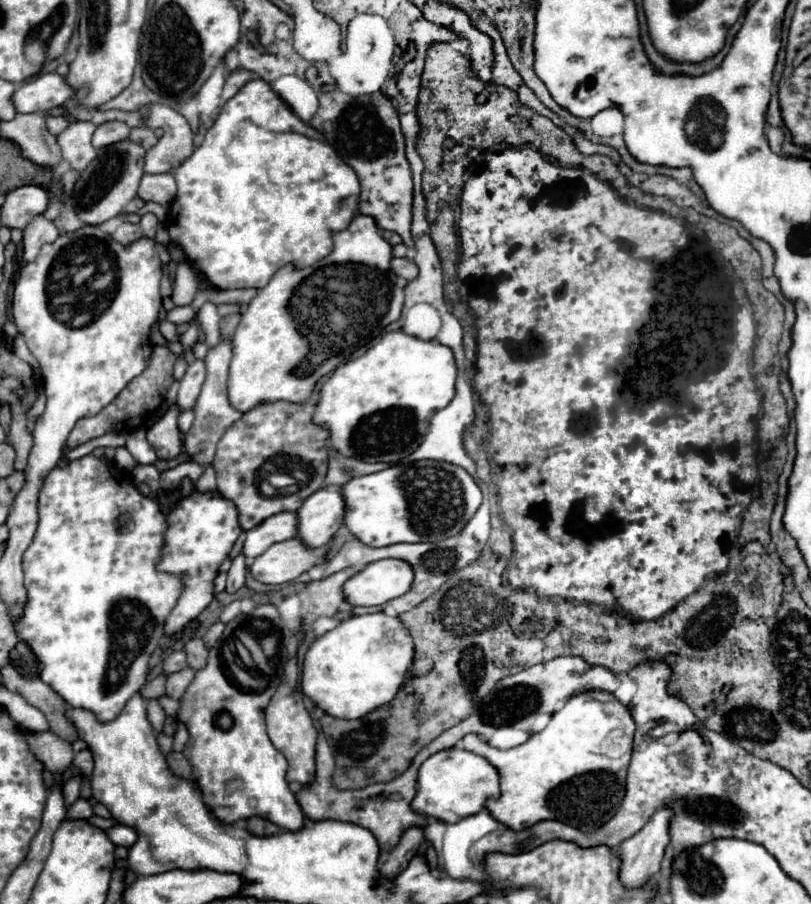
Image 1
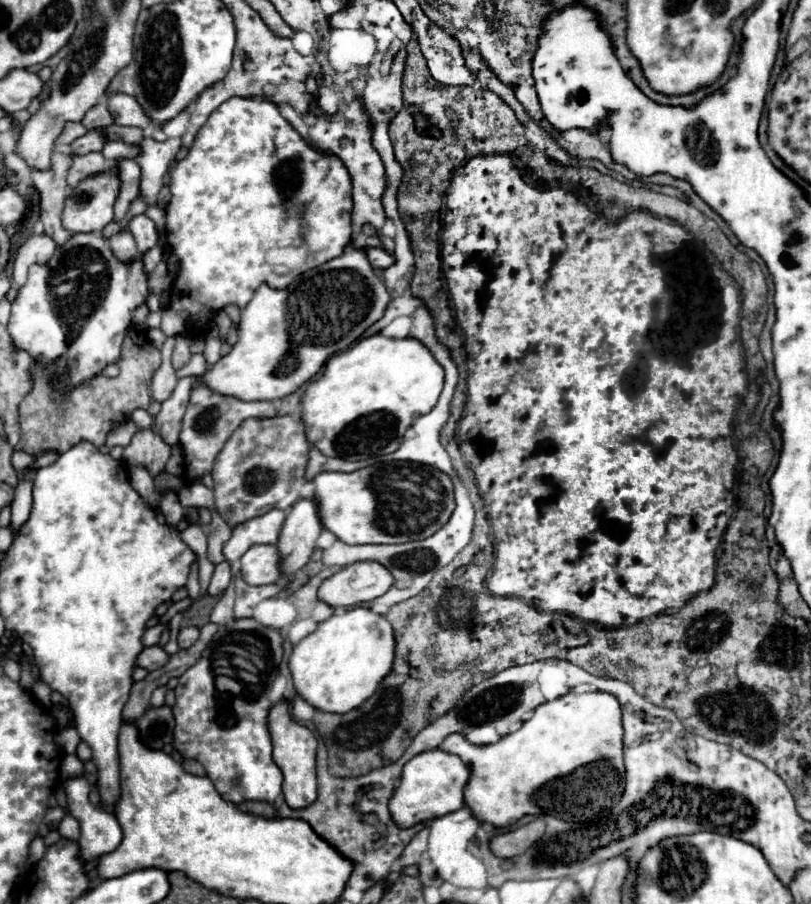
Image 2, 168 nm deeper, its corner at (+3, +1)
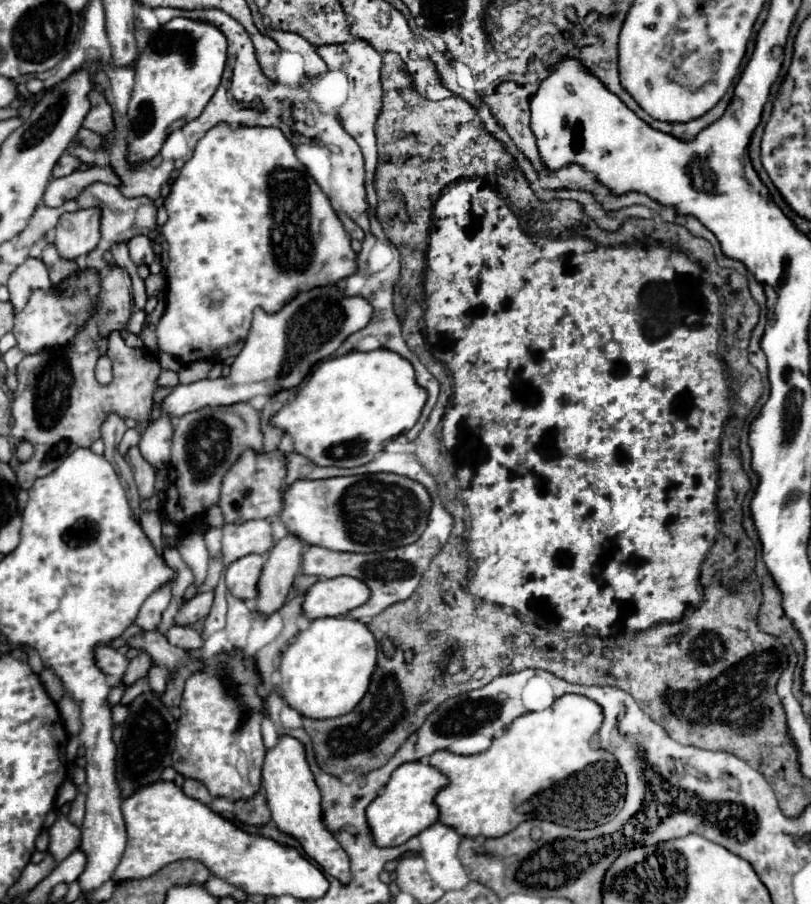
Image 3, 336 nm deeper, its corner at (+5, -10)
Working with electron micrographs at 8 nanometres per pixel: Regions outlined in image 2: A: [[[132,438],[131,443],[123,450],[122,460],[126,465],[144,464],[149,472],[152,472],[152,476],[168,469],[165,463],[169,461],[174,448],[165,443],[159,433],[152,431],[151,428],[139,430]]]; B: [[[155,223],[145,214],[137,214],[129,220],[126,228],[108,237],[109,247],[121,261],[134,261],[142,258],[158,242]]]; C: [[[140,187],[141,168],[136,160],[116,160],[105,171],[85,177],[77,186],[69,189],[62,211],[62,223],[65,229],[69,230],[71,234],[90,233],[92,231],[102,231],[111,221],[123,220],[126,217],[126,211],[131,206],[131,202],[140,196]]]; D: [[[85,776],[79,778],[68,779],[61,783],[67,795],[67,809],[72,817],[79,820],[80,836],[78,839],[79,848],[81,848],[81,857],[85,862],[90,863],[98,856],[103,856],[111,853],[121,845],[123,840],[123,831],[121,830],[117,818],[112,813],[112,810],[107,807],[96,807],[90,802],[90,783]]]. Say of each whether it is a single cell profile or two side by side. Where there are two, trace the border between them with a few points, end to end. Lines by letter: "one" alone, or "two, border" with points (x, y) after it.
A: one
B: two, border (125, 229), (132, 235), (136, 248), (142, 253)
C: two, border (114, 163), (118, 168), (118, 177), (120, 179), (119, 192), (113, 205), (114, 220)
D: one

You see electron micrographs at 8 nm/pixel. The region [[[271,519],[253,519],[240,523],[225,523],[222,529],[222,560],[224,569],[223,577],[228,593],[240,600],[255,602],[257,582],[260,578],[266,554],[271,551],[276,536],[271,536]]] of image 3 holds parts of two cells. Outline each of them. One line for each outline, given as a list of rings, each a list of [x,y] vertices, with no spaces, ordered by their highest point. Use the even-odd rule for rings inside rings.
[[[253,519],[240,523],[225,523],[222,529],[222,560],[229,566],[247,554],[266,555],[276,536],[271,536],[271,519]]]
[[[247,554],[226,566],[223,577],[228,593],[240,600],[255,602],[257,582],[265,561],[266,555]]]

